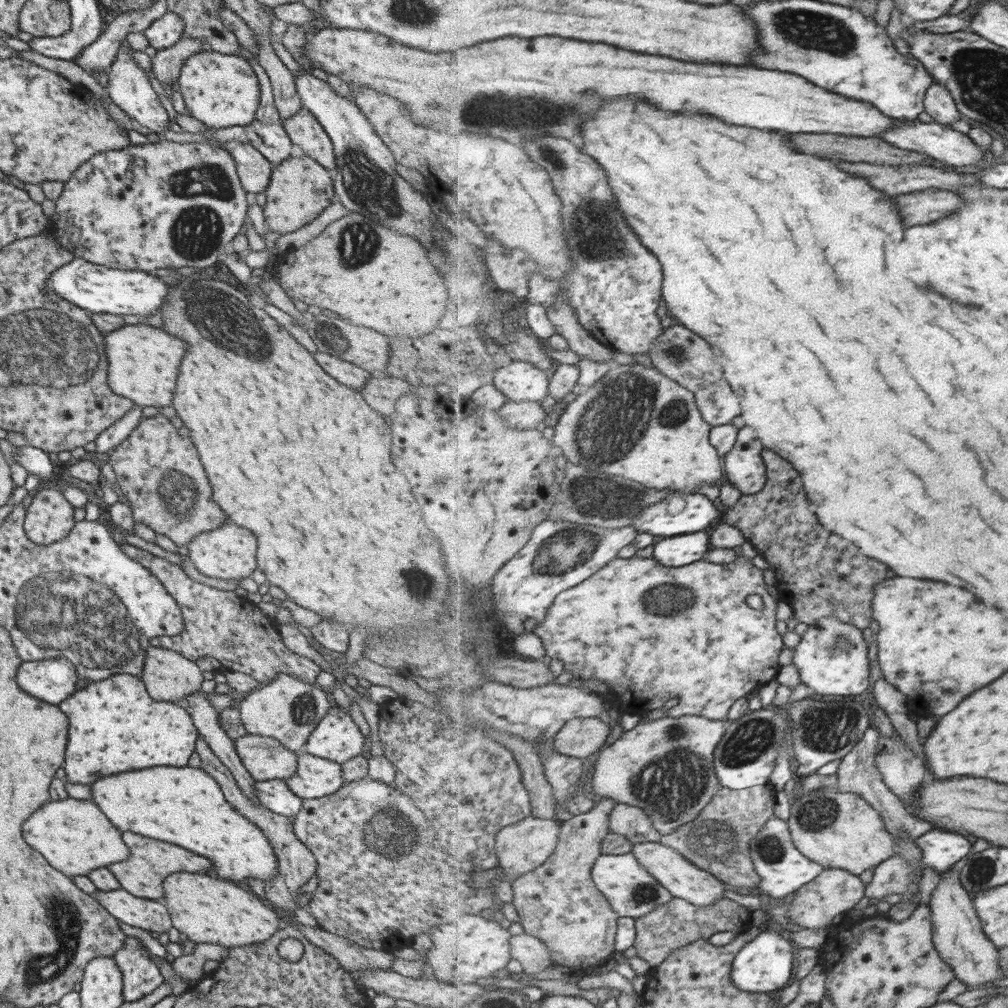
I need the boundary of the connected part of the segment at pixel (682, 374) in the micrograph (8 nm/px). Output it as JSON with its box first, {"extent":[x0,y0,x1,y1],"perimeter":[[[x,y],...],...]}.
{"extent":[650,324,742,427],"perimeter":[[[681,324],[667,327],[654,342],[650,360],[664,376],[687,387],[697,396],[697,404],[701,407],[705,421],[712,427],[730,424],[733,418],[742,416],[741,407],[738,406],[739,401],[725,379],[723,368],[719,368],[719,362],[711,350],[711,345],[696,332]]]}

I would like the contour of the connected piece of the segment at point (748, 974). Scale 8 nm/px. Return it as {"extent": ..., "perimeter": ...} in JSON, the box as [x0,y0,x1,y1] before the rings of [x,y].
{"extent":[733,924,793,993],"perimeter":[[[768,924],[755,940],[748,942],[736,956],[733,963],[733,982],[741,990],[752,993],[773,992],[786,987],[793,972],[793,944],[791,944],[787,927],[776,927]]]}

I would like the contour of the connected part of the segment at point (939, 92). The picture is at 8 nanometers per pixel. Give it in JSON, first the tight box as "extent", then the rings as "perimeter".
{"extent":[924,82,965,125],"perimeter":[[[934,82],[933,86],[929,87],[924,105],[927,114],[937,123],[950,125],[957,120],[965,119],[953,98],[952,86]]]}

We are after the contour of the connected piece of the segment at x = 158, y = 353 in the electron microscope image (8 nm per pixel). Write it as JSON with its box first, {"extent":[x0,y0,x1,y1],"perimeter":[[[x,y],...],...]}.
{"extent":[102,323,187,406],"perimeter":[[[137,323],[123,325],[117,330],[102,333],[104,336],[105,362],[107,362],[107,386],[113,394],[129,399],[134,405],[169,406],[173,398],[175,378],[179,360],[187,352],[183,340],[165,334],[163,330],[153,330],[153,326]]]}

